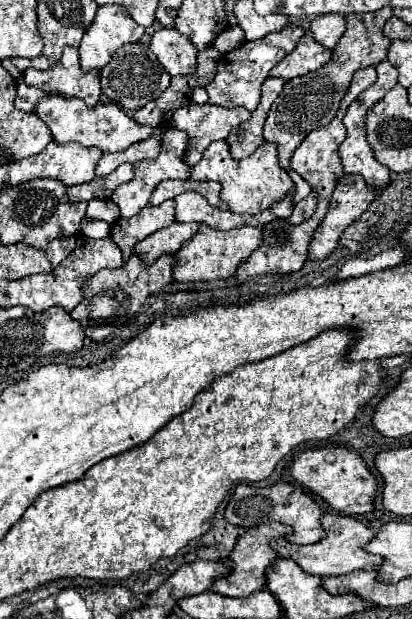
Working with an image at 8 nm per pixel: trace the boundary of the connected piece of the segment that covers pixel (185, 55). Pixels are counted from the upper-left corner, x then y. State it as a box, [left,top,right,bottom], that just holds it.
[149,29,197,75]

